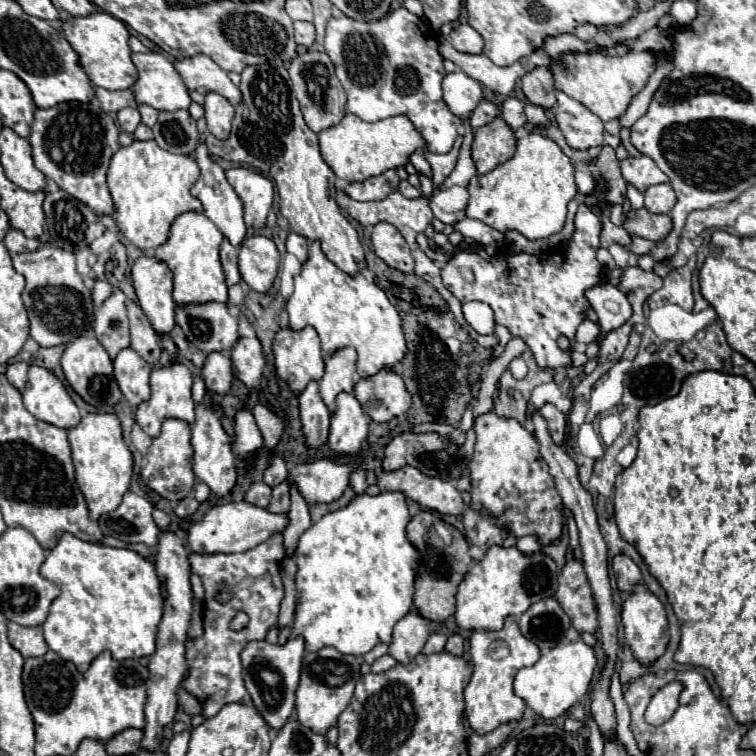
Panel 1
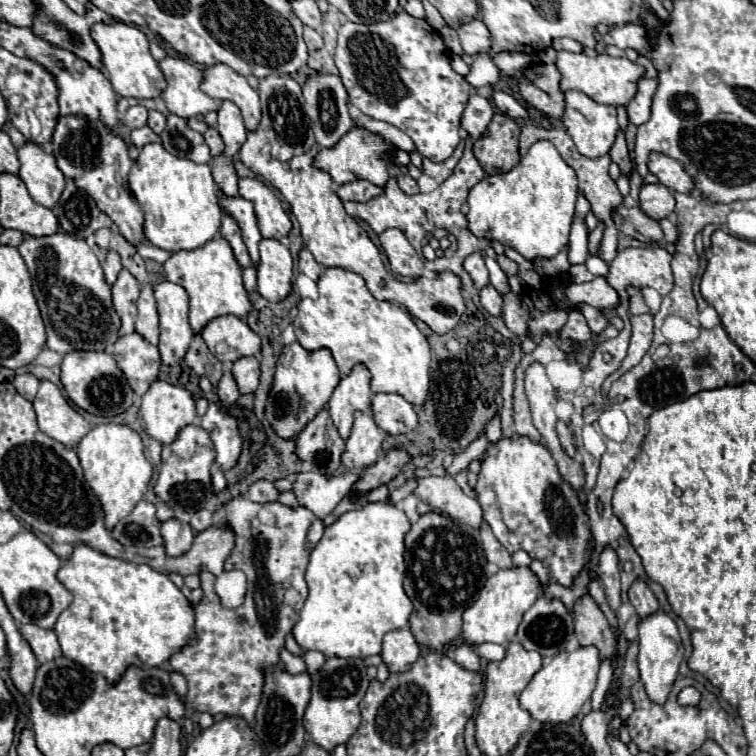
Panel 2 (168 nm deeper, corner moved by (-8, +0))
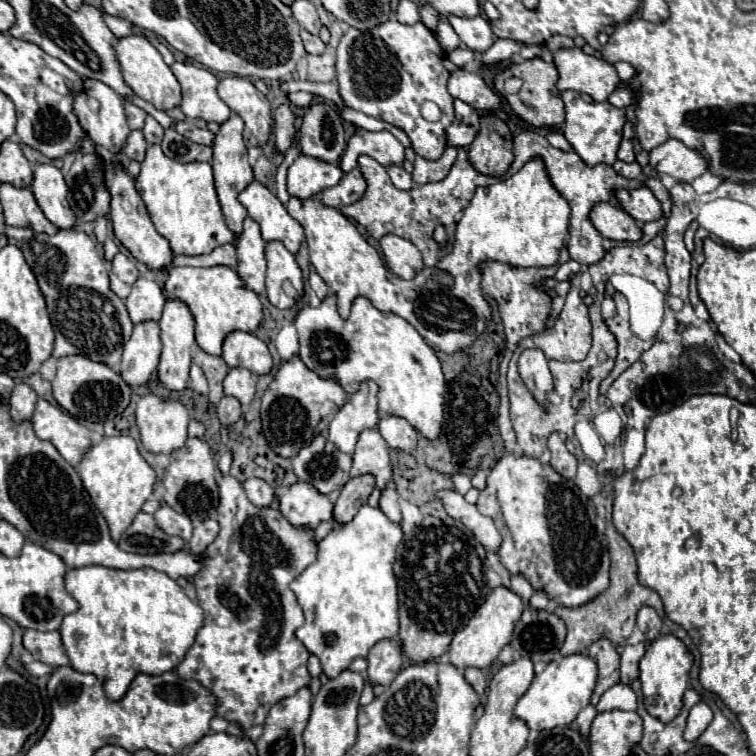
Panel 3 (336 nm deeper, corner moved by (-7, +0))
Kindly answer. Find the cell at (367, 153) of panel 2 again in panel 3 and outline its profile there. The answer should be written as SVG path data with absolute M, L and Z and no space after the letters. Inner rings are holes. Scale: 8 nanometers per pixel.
M298 155L288 169L288 193L300 199L320 193L322 189L334 187L344 171L338 163L326 163L316 157Z

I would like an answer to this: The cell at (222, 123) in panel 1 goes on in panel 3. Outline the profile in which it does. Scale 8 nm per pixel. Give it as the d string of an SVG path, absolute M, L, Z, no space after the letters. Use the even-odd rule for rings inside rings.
M232 113L222 125L220 125L220 131L216 133L216 139L214 139L214 159L212 159L212 169L214 169L214 185L216 185L216 193L218 193L218 199L220 199L220 207L222 207L222 213L224 213L224 219L226 219L226 225L228 229L238 237L242 235L242 221L244 217L248 215L248 211L244 209L244 205L236 199L238 193L254 179L252 175L252 167L248 163L248 157L246 157L246 145L242 141L242 129L244 129L244 121Z

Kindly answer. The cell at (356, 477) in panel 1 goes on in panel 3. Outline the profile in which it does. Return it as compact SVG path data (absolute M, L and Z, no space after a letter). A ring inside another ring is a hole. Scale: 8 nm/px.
M388 487L382 491L380 495L380 511L390 519L390 521L402 521L402 515L400 515L400 507L398 507L398 493L394 487Z

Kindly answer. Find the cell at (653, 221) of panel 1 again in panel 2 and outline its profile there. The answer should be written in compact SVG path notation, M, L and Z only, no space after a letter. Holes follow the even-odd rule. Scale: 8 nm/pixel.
M615 207L613 223L621 235L633 237L643 243L659 243L663 239L663 231L657 221L649 219L639 207Z

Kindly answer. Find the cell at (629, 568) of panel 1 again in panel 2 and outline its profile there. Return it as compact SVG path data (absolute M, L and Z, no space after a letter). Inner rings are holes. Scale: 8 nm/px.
M635 581L629 589L629 601L635 607L639 619L645 619L649 615L653 615L655 611L659 611L659 603L655 599L655 595L651 593L651 589L643 583L643 581Z

